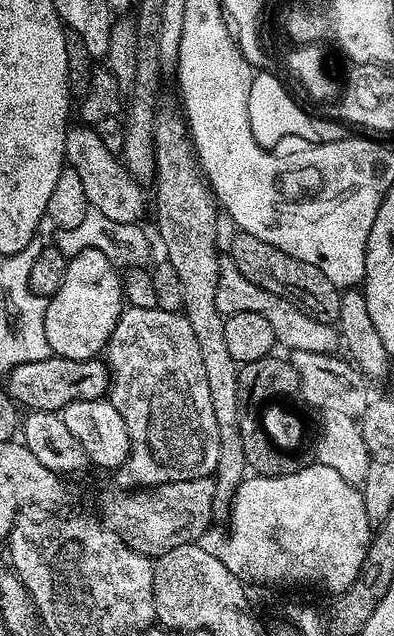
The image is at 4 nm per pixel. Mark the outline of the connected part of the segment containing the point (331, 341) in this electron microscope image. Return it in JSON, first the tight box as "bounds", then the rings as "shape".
{"bounds":[216,259,340,353],"shape":[[[229,259],[218,262],[218,282],[216,283],[216,307],[225,318],[240,315],[240,311],[256,311],[256,315],[264,315],[272,326],[275,342],[286,351],[316,351],[317,353],[334,353],[340,345],[339,330],[334,325],[325,325],[308,315],[304,315],[288,299],[268,291],[264,287],[256,287],[252,279],[246,279],[240,267]]]}

